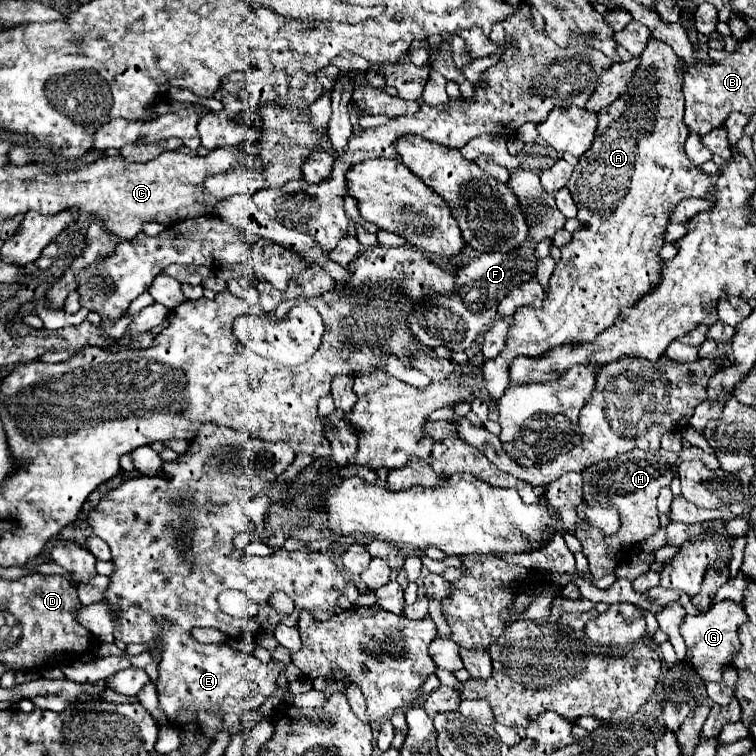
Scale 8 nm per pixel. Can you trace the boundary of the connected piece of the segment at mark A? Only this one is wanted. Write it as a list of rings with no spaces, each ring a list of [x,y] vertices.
[[[649,39],[641,53],[641,63],[629,81],[627,95],[615,105],[599,111],[597,137],[591,149],[579,159],[569,179],[571,197],[579,209],[579,229],[573,233],[573,241],[561,249],[561,261],[557,263],[549,293],[541,309],[519,307],[513,315],[515,323],[509,329],[507,341],[499,357],[485,361],[481,367],[483,387],[489,393],[491,403],[497,403],[509,385],[509,365],[515,357],[541,357],[547,351],[561,345],[591,343],[601,331],[611,327],[623,307],[637,303],[649,289],[659,283],[663,233],[669,225],[669,215],[685,197],[711,199],[713,179],[695,167],[685,155],[685,139],[689,131],[683,123],[683,69],[677,65],[677,55],[661,41]]]

